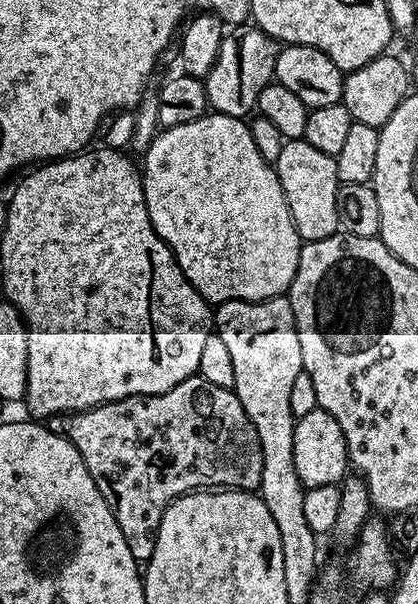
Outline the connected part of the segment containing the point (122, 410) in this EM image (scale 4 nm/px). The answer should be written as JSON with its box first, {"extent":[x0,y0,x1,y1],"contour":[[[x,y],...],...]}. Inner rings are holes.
{"extent":[48,376,264,564],"contour":[[[195,376],[176,384],[163,394],[137,394],[131,398],[121,398],[115,402],[105,402],[103,406],[93,406],[90,410],[76,410],[73,414],[54,414],[48,420],[49,428],[60,436],[64,436],[80,452],[84,464],[88,464],[88,472],[92,480],[96,480],[96,488],[100,488],[100,496],[112,508],[116,516],[116,524],[120,524],[120,532],[124,532],[124,540],[128,540],[128,549],[139,564],[149,562],[154,551],[154,538],[158,535],[158,525],[164,516],[164,512],[180,497],[181,494],[188,494],[195,490],[209,490],[211,488],[225,488],[227,490],[249,490],[257,491],[262,479],[262,469],[264,460],[262,459],[262,449],[260,448],[260,436],[248,420],[240,400],[234,395],[233,389],[225,390],[216,384],[212,384],[207,378]]]}

